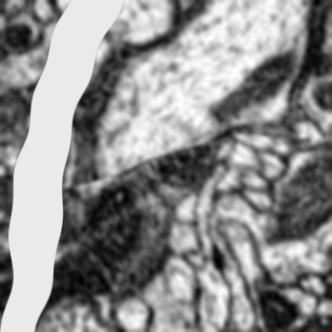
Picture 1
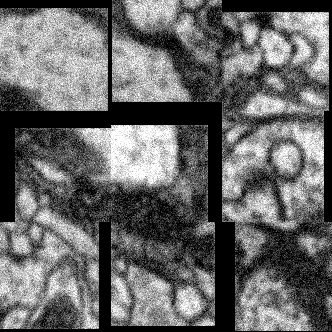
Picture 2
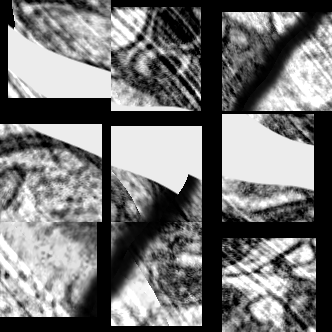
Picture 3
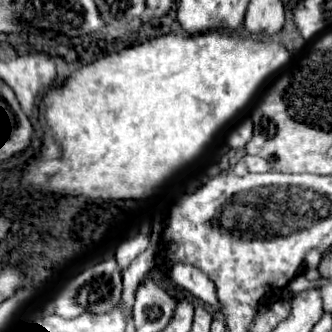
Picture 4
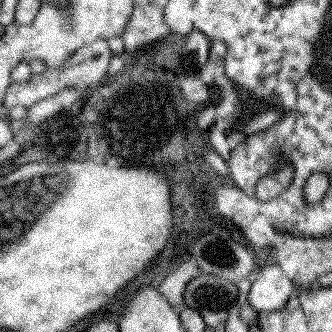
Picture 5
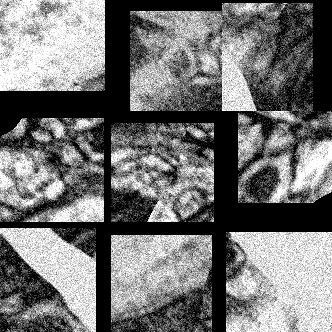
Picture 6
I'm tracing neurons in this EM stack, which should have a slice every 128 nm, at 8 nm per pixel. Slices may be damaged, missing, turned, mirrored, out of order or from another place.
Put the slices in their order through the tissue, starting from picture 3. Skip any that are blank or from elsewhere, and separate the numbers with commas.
3, 5, 2, 1, 6, 4

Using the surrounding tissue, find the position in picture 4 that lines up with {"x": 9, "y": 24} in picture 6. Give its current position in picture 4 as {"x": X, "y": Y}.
{"x": 255, "y": 55}

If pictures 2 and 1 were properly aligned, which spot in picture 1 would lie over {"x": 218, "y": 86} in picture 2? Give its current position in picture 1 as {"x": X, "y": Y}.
{"x": 89, "y": 111}

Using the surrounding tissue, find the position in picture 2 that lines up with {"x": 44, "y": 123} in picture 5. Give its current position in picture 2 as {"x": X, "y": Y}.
{"x": 63, "y": 218}

